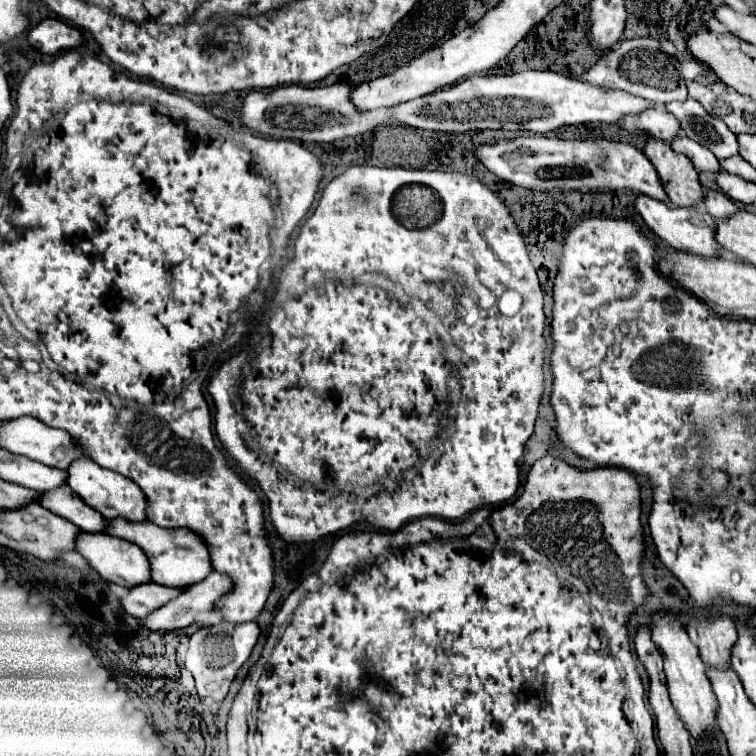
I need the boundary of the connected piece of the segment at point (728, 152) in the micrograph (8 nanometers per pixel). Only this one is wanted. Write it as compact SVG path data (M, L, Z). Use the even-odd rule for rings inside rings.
M695 99L671 101L665 107L679 119L681 131L687 133L689 139L711 149L717 159L739 155L737 137L727 129L727 125L723 125L723 121L711 117Z

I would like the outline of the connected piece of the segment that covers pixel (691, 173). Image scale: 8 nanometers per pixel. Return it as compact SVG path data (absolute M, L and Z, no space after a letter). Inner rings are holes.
M649 139L645 145L645 155L659 171L659 179L671 207L695 207L705 199L705 191L699 183L699 173L691 161L685 155L675 153L669 143Z

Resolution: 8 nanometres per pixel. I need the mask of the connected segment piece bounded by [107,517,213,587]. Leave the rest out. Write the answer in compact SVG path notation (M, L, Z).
M117 517L107 521L107 533L139 545L149 559L153 581L161 585L167 587L193 585L213 571L207 547L189 529L163 529L163 527L155 527L151 521L127 521L125 517Z

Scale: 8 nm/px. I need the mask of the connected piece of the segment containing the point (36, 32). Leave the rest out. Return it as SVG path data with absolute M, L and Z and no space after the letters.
M45 19L29 31L29 43L41 53L55 55L83 45L83 33L59 19Z

